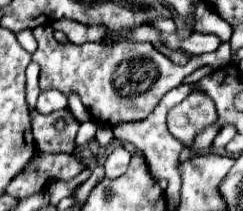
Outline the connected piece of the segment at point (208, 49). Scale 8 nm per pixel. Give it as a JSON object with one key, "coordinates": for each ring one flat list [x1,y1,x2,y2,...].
{"coordinates":[[194,33,188,37,192,43,188,43,188,49,184,49,186,53,190,53,192,57,194,55,202,55,202,53,212,53,218,49,220,41,214,37,214,35,200,35,200,33]]}

